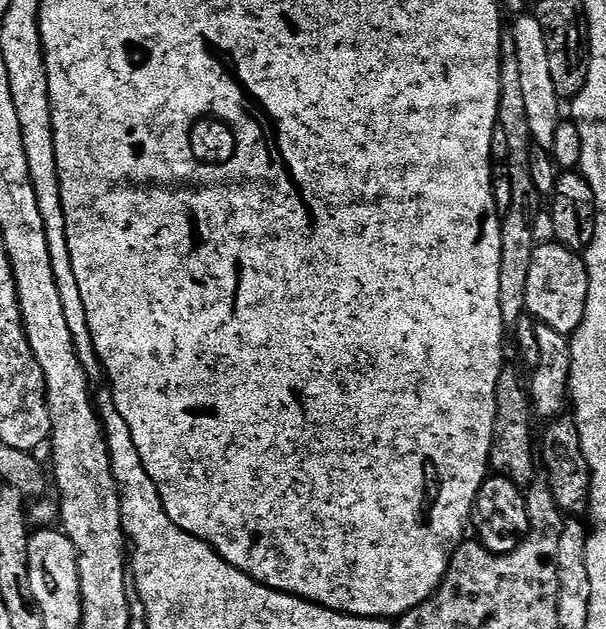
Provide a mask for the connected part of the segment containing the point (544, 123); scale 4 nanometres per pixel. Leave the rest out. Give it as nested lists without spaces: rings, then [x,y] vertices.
[[[521,16],[511,27],[515,40],[515,48],[519,56],[519,72],[521,74],[523,96],[527,108],[527,124],[531,128],[534,143],[544,150],[552,151],[557,142],[557,129],[561,126],[562,98],[555,92],[555,83],[551,80],[551,63],[547,57],[547,40],[543,36],[543,28],[535,16]]]

